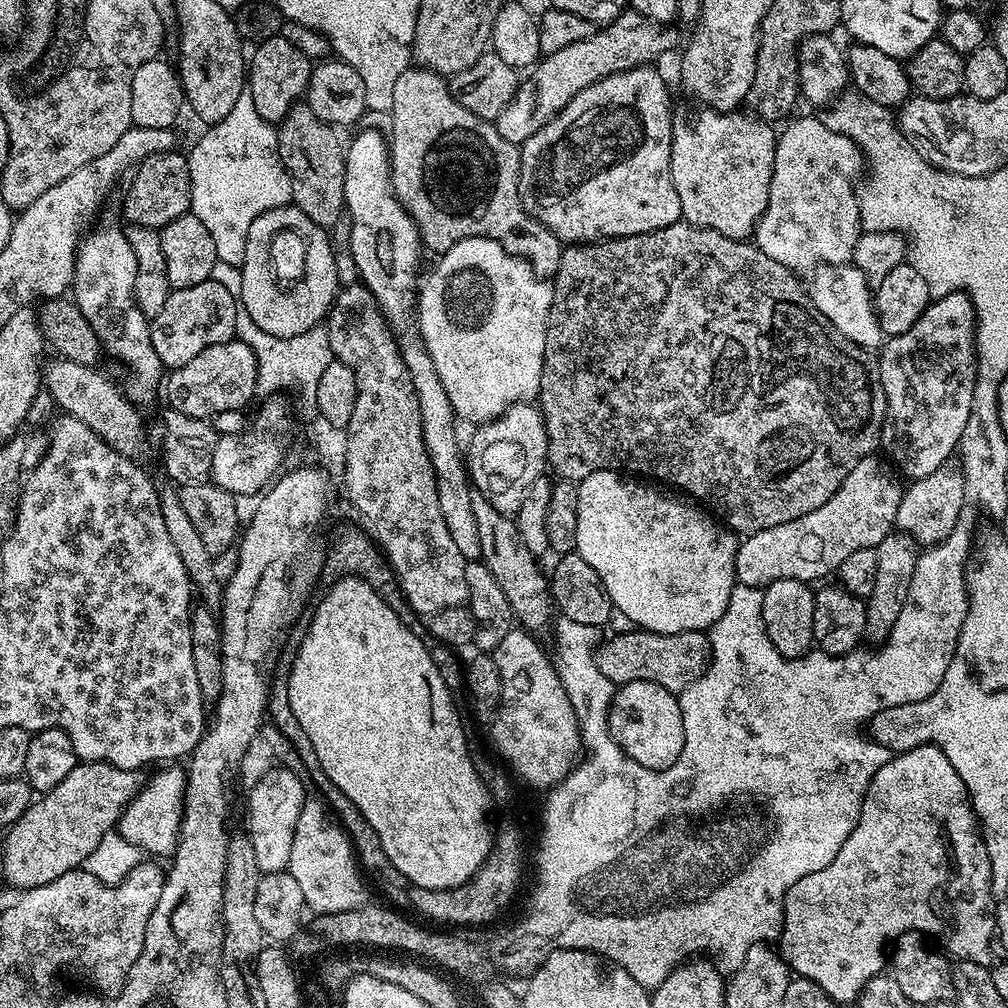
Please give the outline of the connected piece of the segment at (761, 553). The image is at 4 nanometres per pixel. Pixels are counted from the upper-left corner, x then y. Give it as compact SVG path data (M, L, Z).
M876 454L862 458L830 502L794 522L782 522L782 526L770 526L770 530L741 539L736 549L737 581L746 586L767 586L782 578L813 582L833 575L854 550L875 548L896 528L902 484L895 475L887 459Z

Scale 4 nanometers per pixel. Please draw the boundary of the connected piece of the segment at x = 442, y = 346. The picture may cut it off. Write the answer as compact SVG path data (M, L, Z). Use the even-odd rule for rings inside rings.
M485 236L466 238L437 260L440 261L428 281L418 288L418 336L434 362L438 378L442 378L442 386L446 386L446 398L450 398L457 417L479 426L495 420L516 404L535 401L542 382L552 284L537 276L529 261L511 256L498 241Z

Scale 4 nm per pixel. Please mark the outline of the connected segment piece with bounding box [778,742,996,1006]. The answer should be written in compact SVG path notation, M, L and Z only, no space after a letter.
M931 742L919 744L917 748L912 748L908 752L901 752L885 759L884 765L876 771L864 795L858 822L850 838L842 842L842 850L834 854L834 862L830 862L830 866L822 870L814 870L814 874L806 874L798 878L798 882L790 886L790 890L784 896L784 922L778 929L778 941L780 940L778 951L796 976L804 976L808 980L813 980L829 998L836 1001L837 1005L851 1005L864 989L864 984L870 982L872 976L881 975L880 947L887 940L888 943L895 941L901 932L918 932L928 938L937 936L941 944L939 947L941 949L944 947L952 958L987 965L988 955L992 952L992 944L994 948L993 936L996 932L996 917L992 907L992 867L988 861L988 851L978 827L976 813L972 810L972 802L968 798L966 786L962 778L958 778L958 770L950 766L950 758L946 758L946 754L942 754L940 748Z

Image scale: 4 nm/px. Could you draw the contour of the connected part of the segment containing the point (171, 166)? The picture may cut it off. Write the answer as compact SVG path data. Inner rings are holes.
M176 150L157 152L137 165L132 188L124 198L124 214L130 220L129 223L159 230L175 218L189 213L192 206L192 183L188 159L183 153L178 153Z

